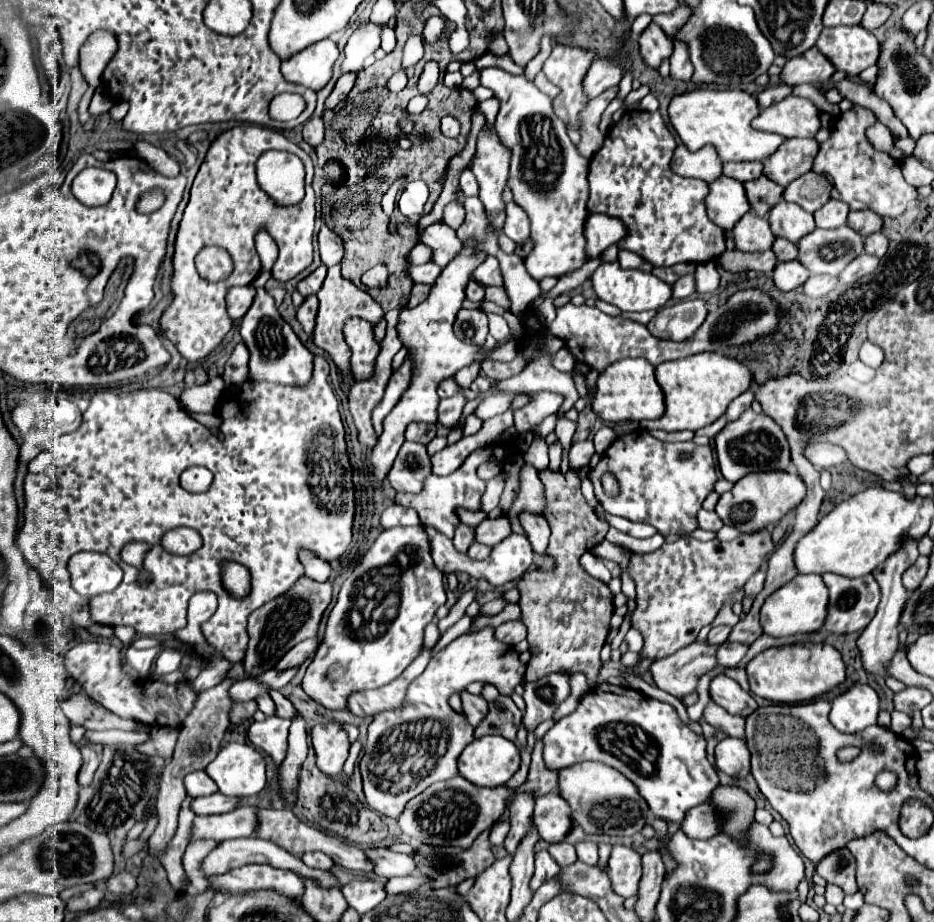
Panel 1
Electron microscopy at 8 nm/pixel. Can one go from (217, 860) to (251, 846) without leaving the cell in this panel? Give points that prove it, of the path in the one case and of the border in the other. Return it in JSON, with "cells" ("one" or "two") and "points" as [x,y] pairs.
{"cells":"one","points":[[235,854]]}

